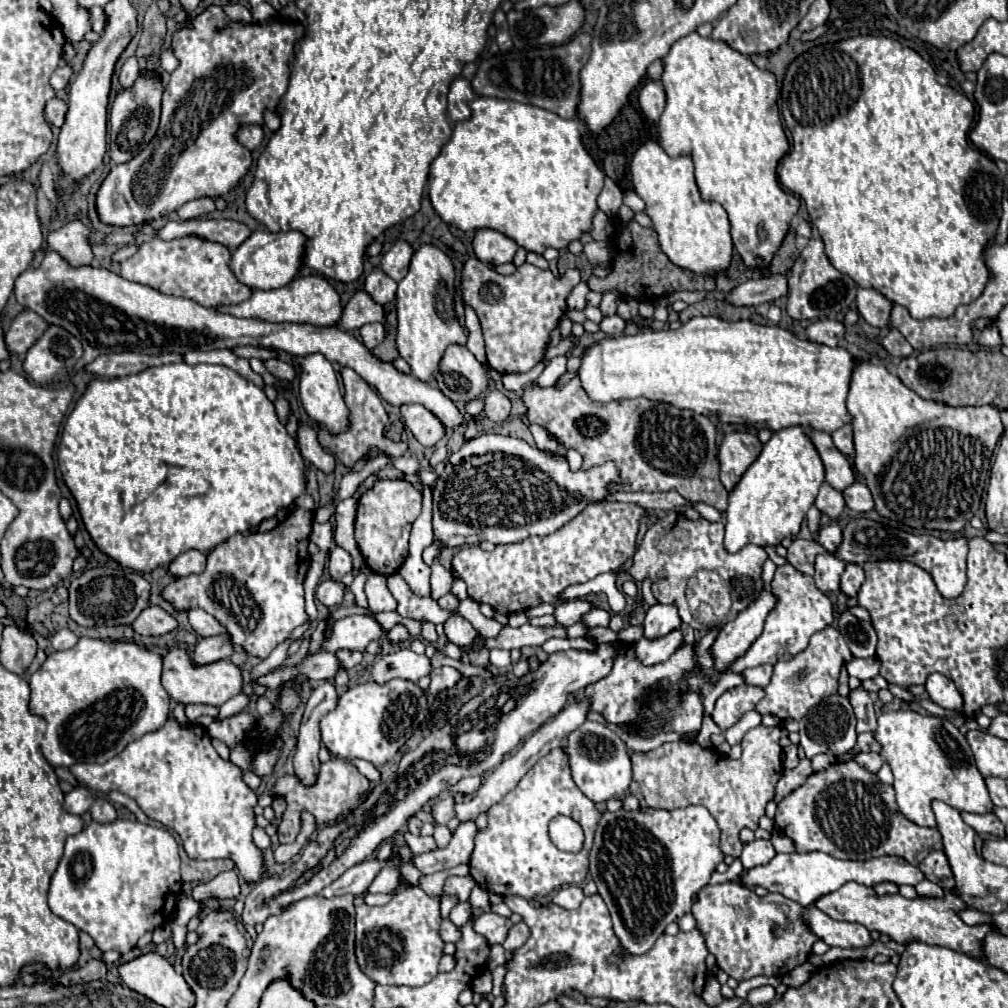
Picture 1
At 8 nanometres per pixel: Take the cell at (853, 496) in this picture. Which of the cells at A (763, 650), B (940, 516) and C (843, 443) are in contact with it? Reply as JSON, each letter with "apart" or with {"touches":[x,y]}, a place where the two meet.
{"A":"apart","B":{"touches":[869,491]},"C":"apart"}

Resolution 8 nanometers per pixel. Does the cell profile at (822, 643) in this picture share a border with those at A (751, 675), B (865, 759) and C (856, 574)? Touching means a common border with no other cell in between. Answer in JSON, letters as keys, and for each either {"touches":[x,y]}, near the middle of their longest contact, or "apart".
{"A":{"touches":[770,677]},"B":"apart","C":"apart"}

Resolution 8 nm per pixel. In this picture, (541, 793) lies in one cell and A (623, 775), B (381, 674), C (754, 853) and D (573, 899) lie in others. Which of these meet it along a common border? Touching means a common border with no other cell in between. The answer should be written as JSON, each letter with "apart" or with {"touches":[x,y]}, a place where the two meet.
{"A":{"touches":[573,778]},"B":"apart","C":"apart","D":{"touches":[563,886]}}

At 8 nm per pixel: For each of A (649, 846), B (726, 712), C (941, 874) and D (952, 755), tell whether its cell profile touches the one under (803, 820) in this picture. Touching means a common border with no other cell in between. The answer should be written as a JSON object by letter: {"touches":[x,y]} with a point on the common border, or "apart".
{"A":"apart","B":"apart","C":{"touches":[929,853]},"D":{"touches":[904,815]}}

